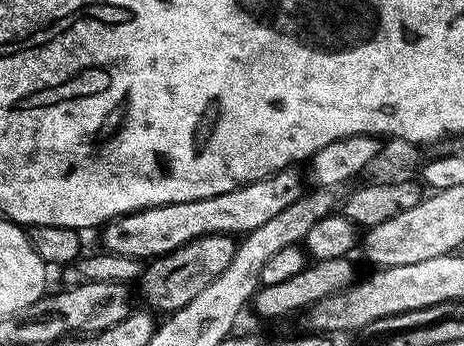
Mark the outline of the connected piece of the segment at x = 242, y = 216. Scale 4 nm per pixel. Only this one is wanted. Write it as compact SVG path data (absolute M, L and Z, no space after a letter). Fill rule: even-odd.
M296 165L283 167L281 171L275 171L270 177L247 183L238 189L230 189L230 193L218 193L218 197L206 197L202 201L182 201L161 207L148 207L144 211L136 211L133 215L121 215L119 219L113 219L103 228L103 250L113 257L121 255L124 259L151 261L160 258L161 255L168 255L171 251L178 250L182 245L186 245L198 237L207 235L243 237L248 235L254 229L260 228L264 222L270 221L270 217L282 213L282 209L294 205L294 201L298 201L305 195L304 179L306 183L306 175L305 172L303 175L300 170L301 168Z

